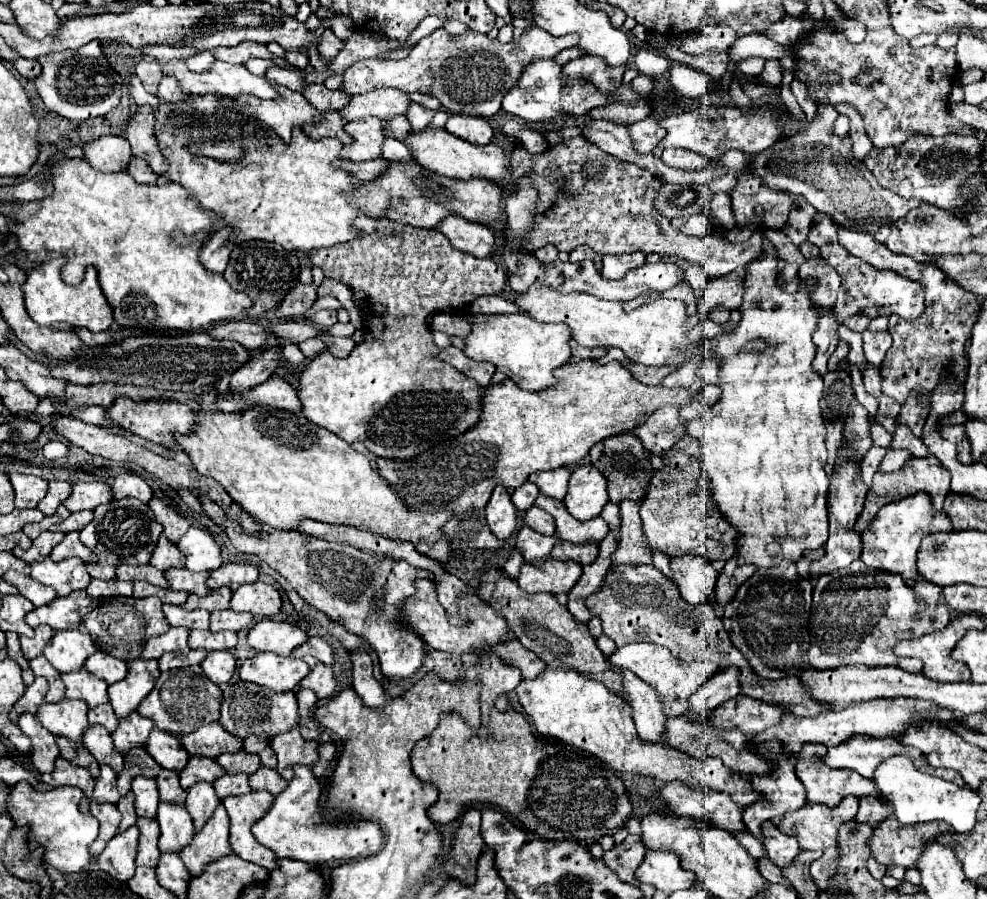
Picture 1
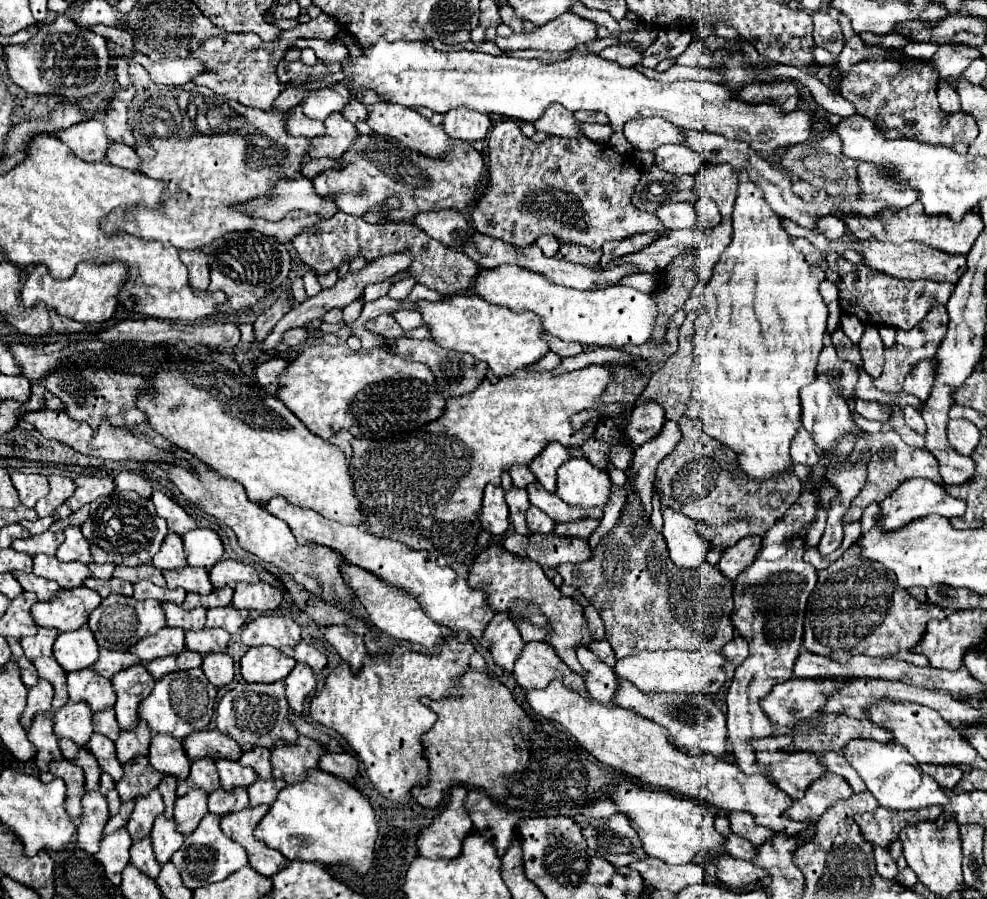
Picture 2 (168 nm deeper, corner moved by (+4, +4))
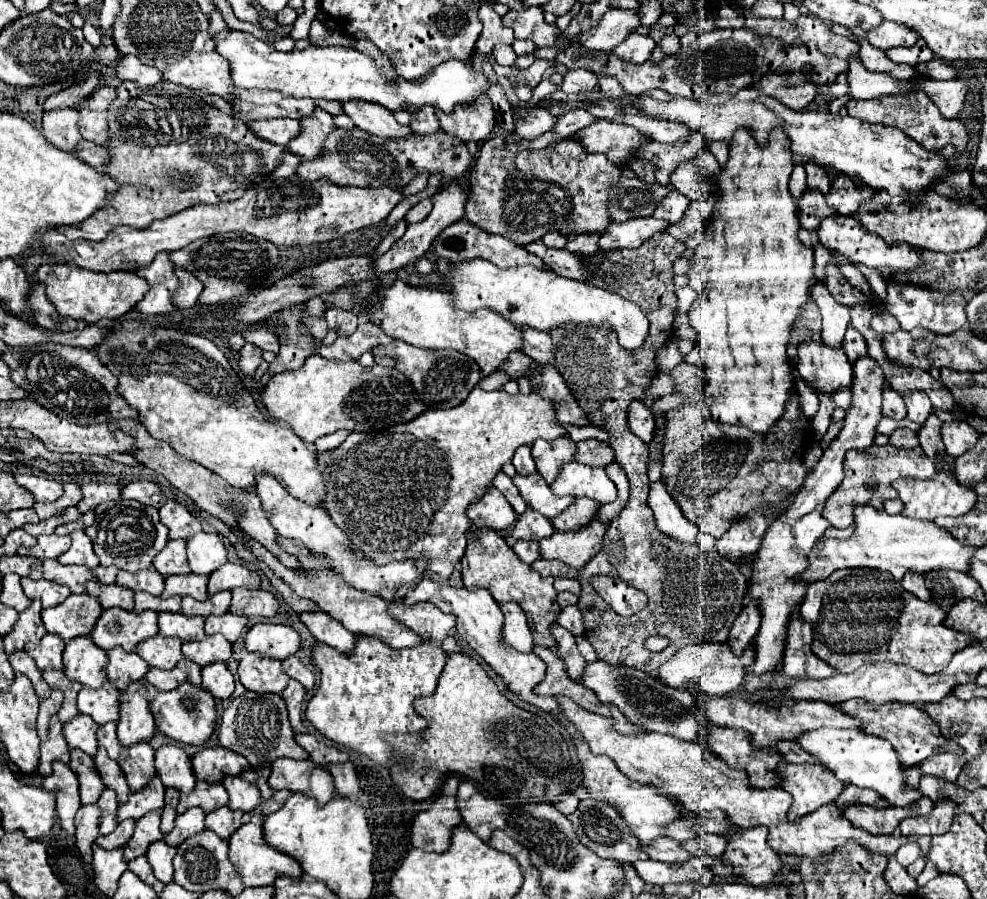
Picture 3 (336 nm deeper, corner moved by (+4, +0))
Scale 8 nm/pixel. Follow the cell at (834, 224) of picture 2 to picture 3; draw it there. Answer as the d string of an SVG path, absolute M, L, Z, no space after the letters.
M804 192L802 198L800 198L800 208L802 208L802 226L808 228L808 230L818 230L818 224L826 218L826 210L828 206L824 204L824 198L822 194L818 192Z

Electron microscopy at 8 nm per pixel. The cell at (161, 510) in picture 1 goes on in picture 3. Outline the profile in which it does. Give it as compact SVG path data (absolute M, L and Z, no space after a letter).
M166 500L160 506L160 522L170 530L170 538L190 538L192 534L200 532L200 522L178 502Z

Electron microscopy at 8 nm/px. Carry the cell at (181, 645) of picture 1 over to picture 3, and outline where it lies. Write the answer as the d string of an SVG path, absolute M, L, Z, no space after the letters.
M158 634L158 636L142 640L134 652L140 658L144 658L150 666L170 670L178 664L178 660L182 660L180 644L182 642L178 638L166 638L166 636Z

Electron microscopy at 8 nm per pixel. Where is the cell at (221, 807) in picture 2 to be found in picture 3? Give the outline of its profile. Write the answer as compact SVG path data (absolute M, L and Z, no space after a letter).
M220 806L206 816L206 828L214 830L220 838L228 840L234 830L242 826L242 812L230 810L228 806Z

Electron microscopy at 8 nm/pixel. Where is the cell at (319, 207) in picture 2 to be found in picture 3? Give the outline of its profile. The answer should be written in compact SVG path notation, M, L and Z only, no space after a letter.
M300 176L286 180L264 178L258 186L250 188L242 198L218 204L198 204L182 210L166 220L156 220L146 230L130 226L118 226L102 242L68 240L58 230L48 230L42 236L42 244L50 256L50 262L74 262L80 268L96 272L134 270L136 266L148 266L162 250L174 252L198 238L214 236L220 232L248 232L276 246L306 246L312 242L330 242L342 238L352 230L374 226L386 220L392 208L402 200L402 192L394 188L346 188L326 180L308 182Z

